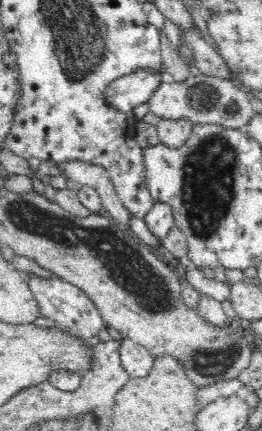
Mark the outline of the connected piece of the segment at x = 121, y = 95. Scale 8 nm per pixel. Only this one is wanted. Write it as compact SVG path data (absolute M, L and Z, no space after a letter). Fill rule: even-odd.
M141 68L117 78L106 88L106 101L120 113L135 112L138 106L146 105L158 86L169 78L163 71L162 68Z

